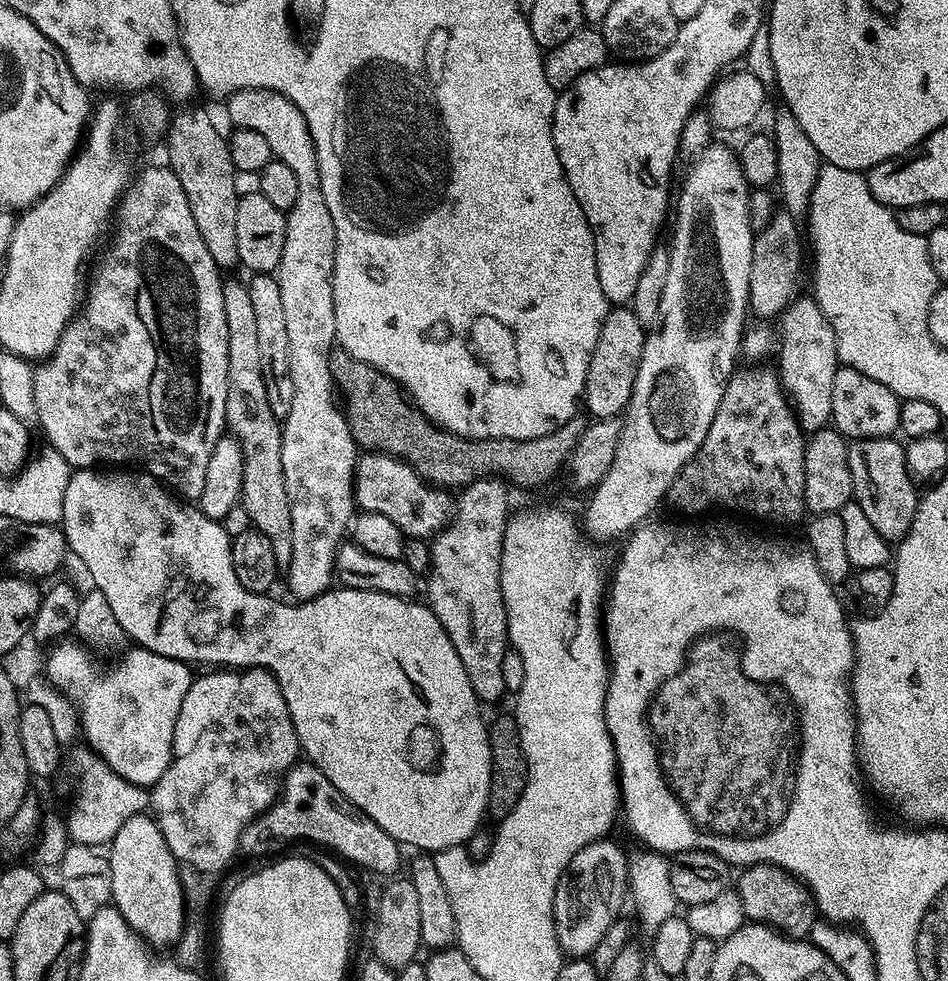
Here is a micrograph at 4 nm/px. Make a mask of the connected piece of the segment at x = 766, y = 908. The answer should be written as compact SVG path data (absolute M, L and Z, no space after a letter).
M758 863L743 869L740 881L735 881L734 890L742 902L742 910L749 921L767 924L769 928L793 938L804 938L817 927L818 909L807 886L791 872L775 868L773 864Z

